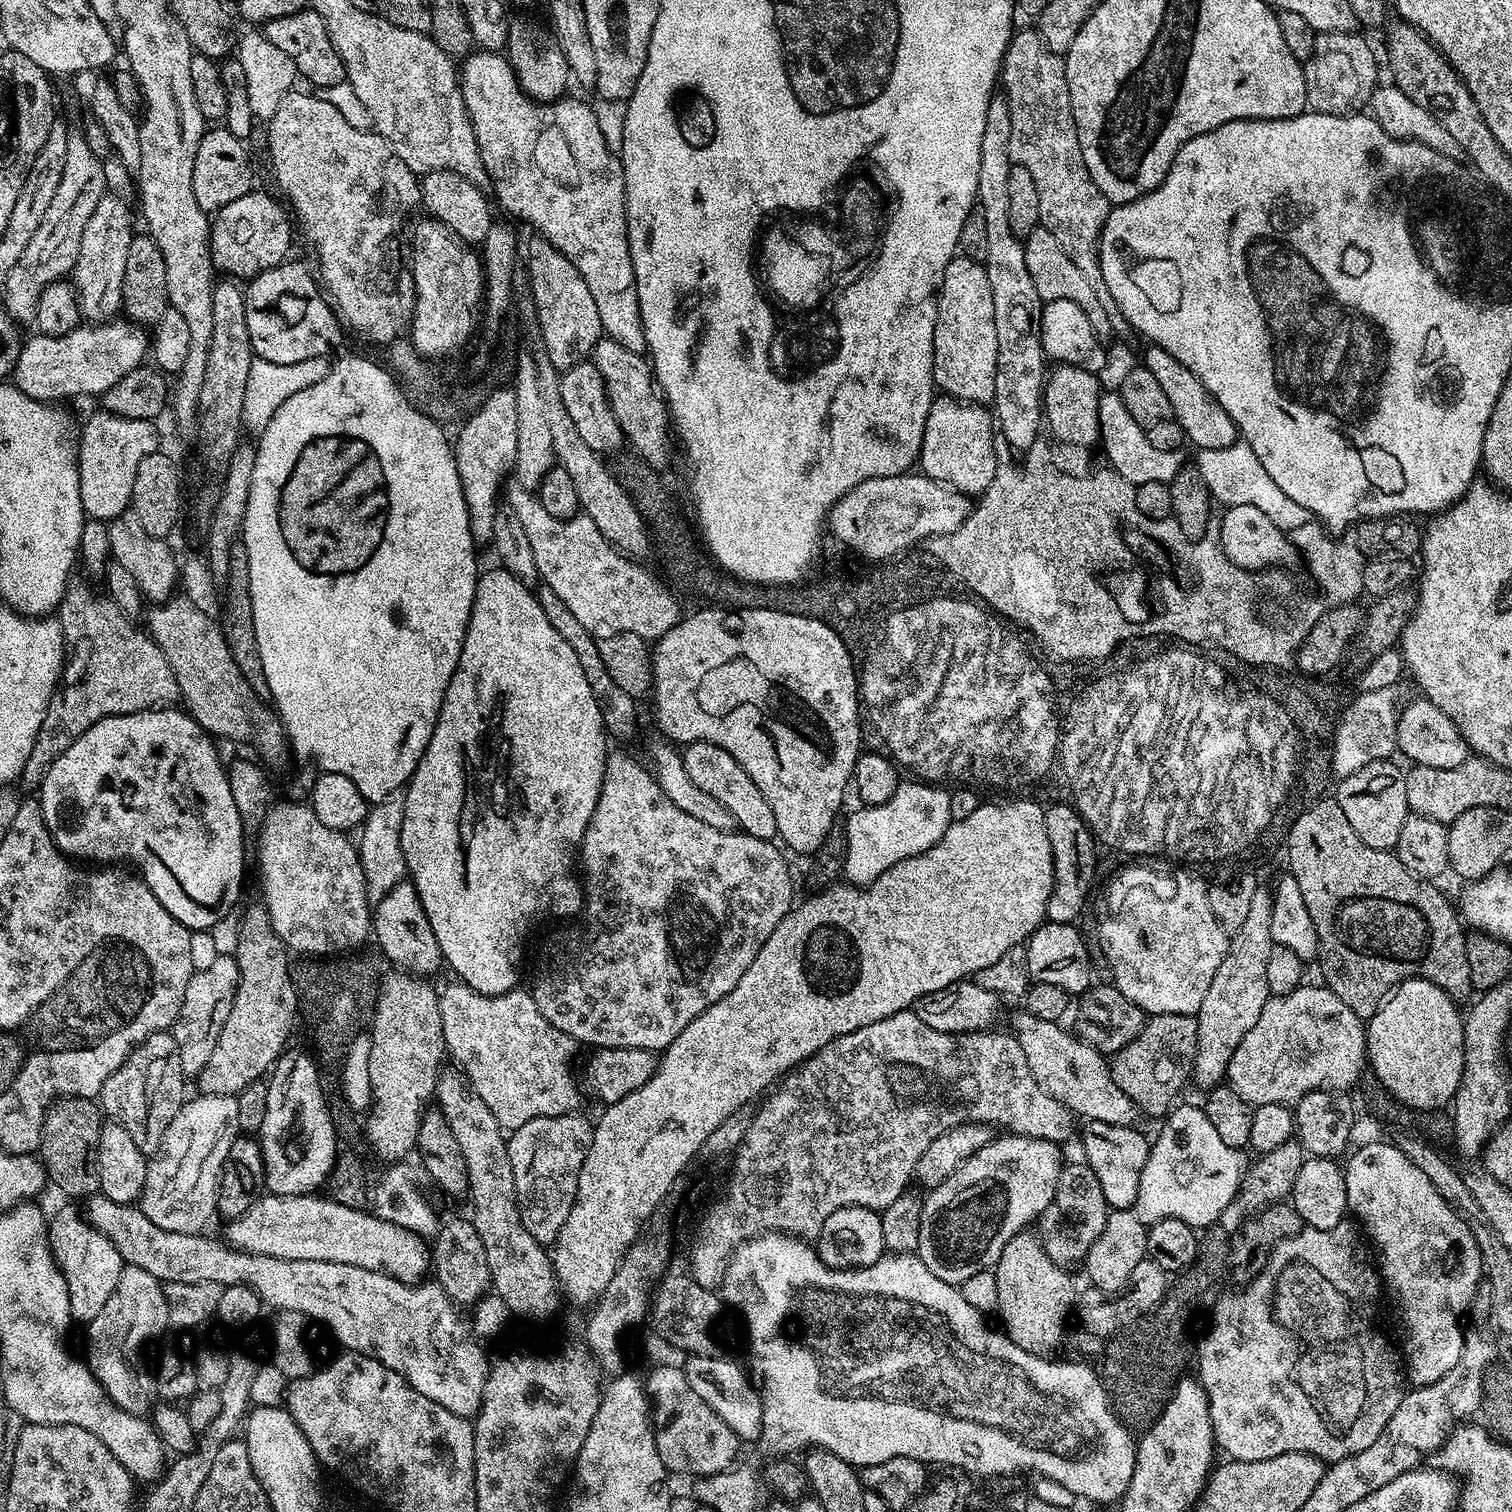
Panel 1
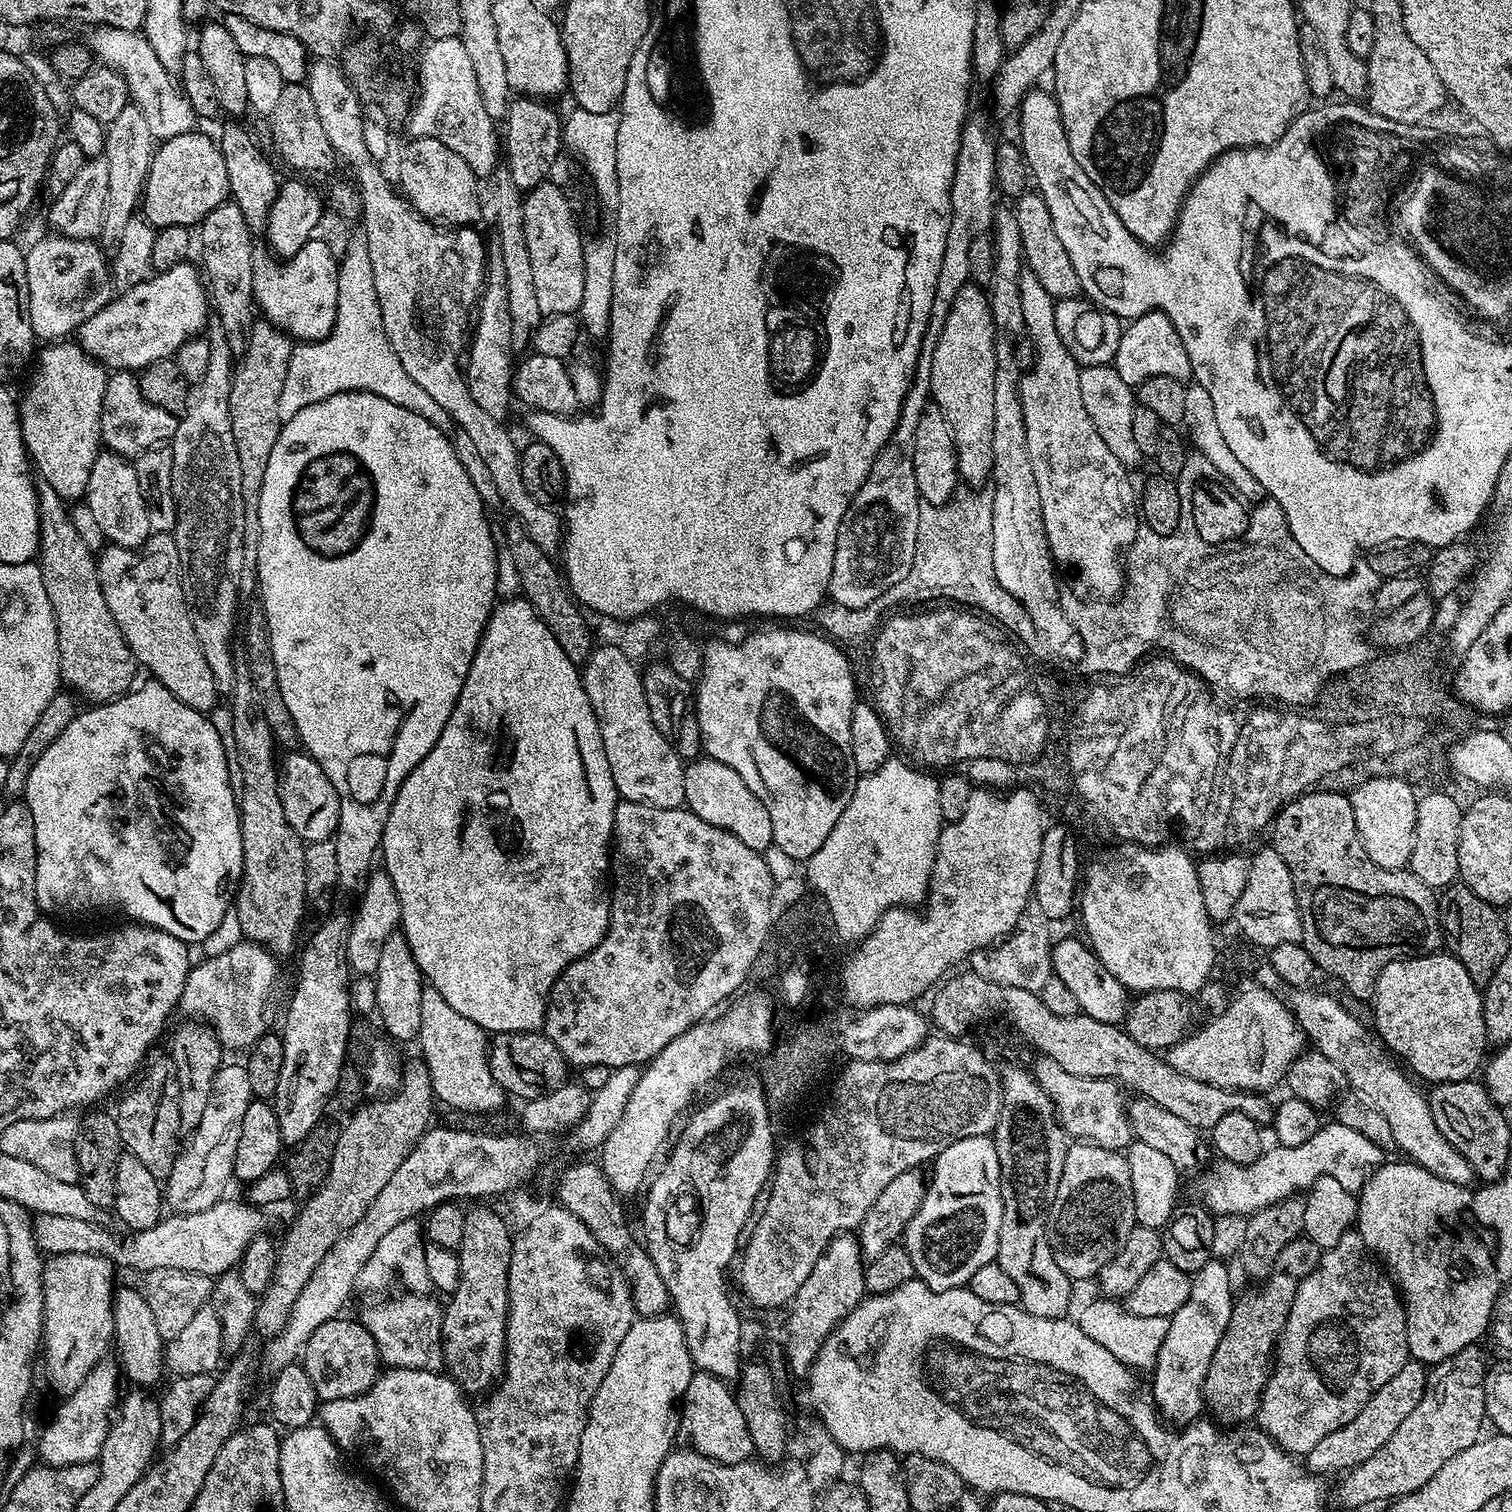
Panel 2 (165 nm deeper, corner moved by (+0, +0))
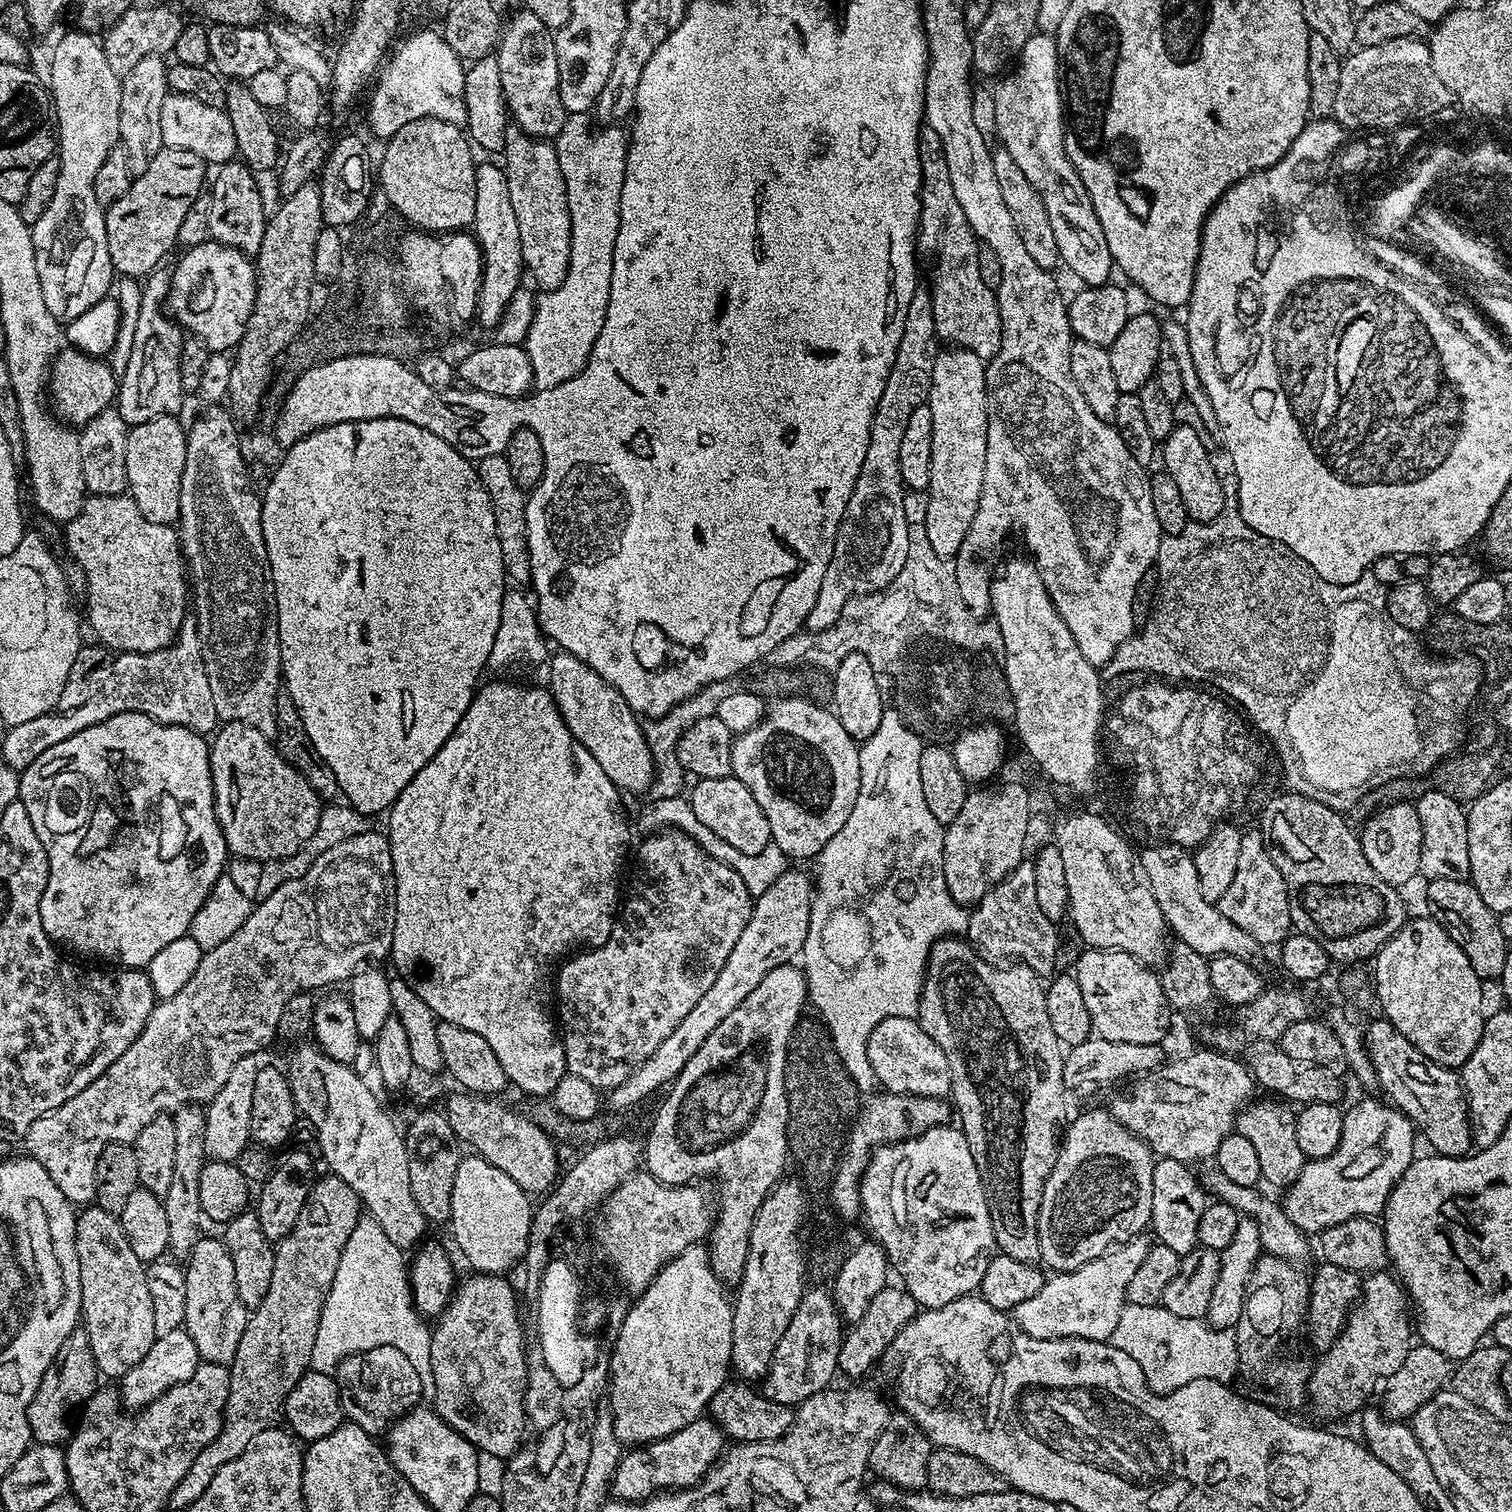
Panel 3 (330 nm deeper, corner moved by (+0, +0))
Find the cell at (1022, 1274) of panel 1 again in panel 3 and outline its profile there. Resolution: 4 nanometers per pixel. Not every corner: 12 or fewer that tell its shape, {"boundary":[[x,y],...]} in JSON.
{"boundary":[[932,947],[946,1054],[997,1249],[1036,1264],[1065,1049],[1030,966]]}

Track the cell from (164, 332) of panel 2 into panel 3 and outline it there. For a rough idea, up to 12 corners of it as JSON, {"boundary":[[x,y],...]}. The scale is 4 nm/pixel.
{"boundary":[[211,238],[171,269],[167,311],[209,353],[240,343],[256,265]]}

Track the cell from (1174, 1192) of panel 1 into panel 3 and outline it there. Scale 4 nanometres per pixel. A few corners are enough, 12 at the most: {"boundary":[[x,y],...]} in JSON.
{"boundary":[[1391,1103],[1343,1113],[1283,1193],[1305,1234],[1379,1217],[1417,1155]]}

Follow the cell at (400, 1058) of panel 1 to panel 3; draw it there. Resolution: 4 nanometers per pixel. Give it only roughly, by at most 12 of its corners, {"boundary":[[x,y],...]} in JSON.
{"boundary":[[336,1176],[279,1241],[230,1365],[224,1425],[169,1509],[281,1423],[362,1219]]}

